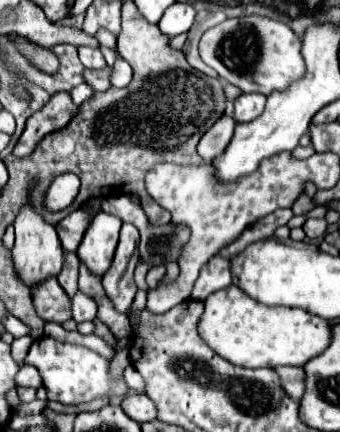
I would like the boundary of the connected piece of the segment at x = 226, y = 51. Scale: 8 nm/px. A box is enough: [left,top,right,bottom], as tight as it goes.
[199,16,305,94]

